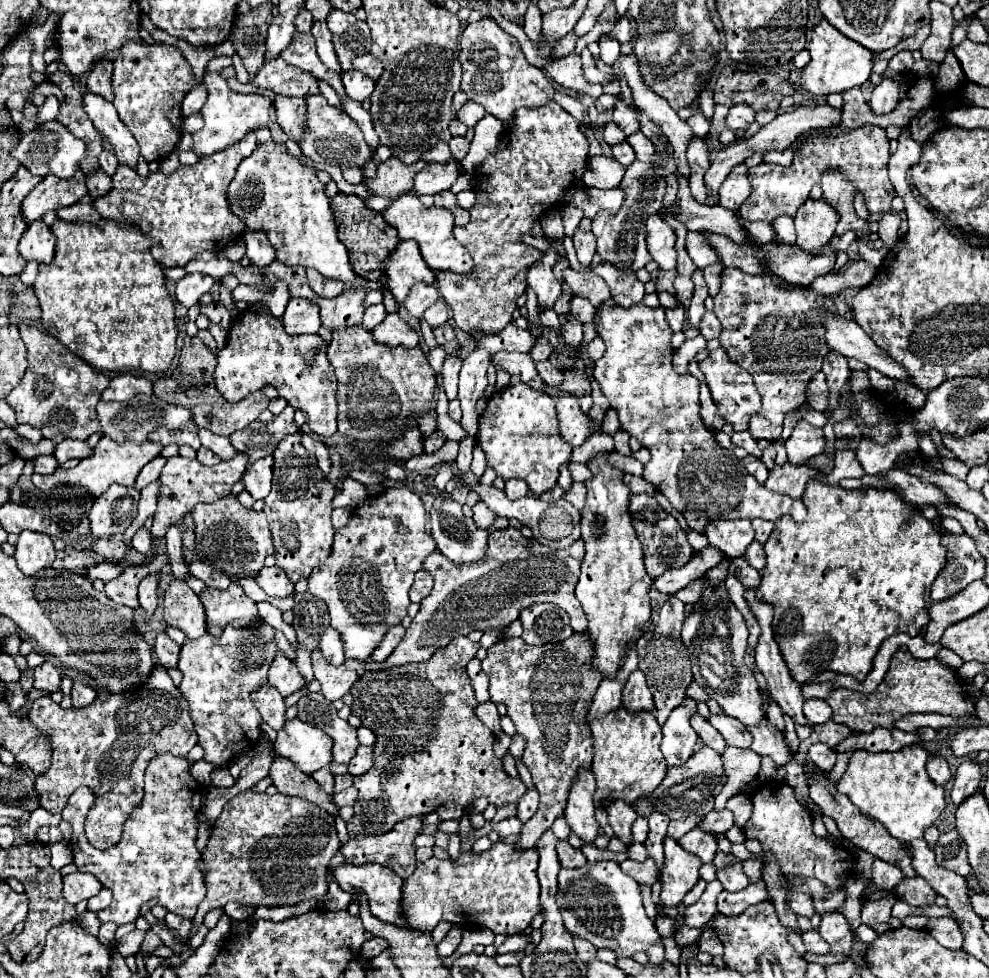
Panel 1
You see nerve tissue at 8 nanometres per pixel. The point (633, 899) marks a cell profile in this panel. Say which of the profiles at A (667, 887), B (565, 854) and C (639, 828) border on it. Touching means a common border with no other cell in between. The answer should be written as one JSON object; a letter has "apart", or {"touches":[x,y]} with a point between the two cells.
{"A":"apart","B":{"touches":[574,868]},"C":"apart"}

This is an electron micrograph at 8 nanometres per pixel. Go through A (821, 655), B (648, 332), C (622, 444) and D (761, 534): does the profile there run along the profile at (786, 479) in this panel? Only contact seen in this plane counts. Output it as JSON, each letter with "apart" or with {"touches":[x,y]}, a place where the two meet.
{"A":{"touches":[805,487]},"B":{"touches":[781,493]},"C":"apart","D":"apart"}

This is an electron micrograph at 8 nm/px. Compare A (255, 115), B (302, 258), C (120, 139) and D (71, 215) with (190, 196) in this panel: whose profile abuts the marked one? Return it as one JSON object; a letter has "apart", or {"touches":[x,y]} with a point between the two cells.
{"A":{"touches":[228,146]},"B":{"touches":[228,186]},"C":{"touches":[127,166]},"D":{"touches":[96,208]}}

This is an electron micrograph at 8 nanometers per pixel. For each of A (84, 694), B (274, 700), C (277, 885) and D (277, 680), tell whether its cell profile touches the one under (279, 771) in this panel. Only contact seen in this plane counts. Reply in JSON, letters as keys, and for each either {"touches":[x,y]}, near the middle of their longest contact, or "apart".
{"A":"apart","B":"apart","C":{"touches":[309,800]},"D":"apart"}

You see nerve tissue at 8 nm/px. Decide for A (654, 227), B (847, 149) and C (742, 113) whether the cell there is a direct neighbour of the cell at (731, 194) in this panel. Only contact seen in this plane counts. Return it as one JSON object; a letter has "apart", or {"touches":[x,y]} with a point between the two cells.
{"A":"apart","B":{"touches":[751,189]},"C":"apart"}

